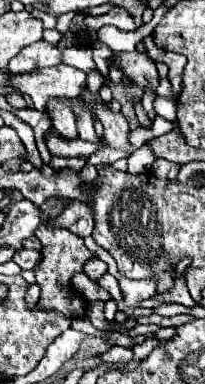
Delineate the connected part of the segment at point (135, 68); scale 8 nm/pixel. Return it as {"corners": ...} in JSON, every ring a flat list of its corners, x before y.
{"corners":[[121,52,115,54,115,58,107,60,109,64,117,64,125,78,133,80,143,92,157,92,159,86,159,74,157,74,157,66,155,62,143,54,143,52]]}

